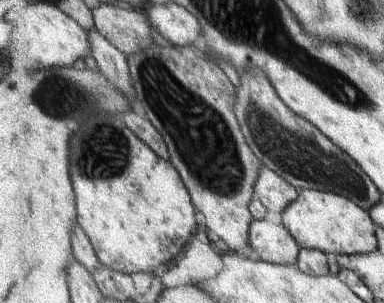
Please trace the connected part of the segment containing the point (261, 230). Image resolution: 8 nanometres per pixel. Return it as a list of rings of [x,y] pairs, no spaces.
[[[279,219],[252,220],[250,242],[256,258],[272,264],[297,265],[302,248]]]

